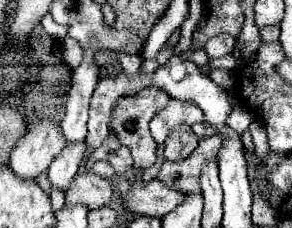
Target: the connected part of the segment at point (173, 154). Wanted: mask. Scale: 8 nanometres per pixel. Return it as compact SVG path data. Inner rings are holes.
M179 125L179 129L173 129L165 141L165 157L169 161L185 159L197 147L197 141L199 137L193 133L191 125Z

